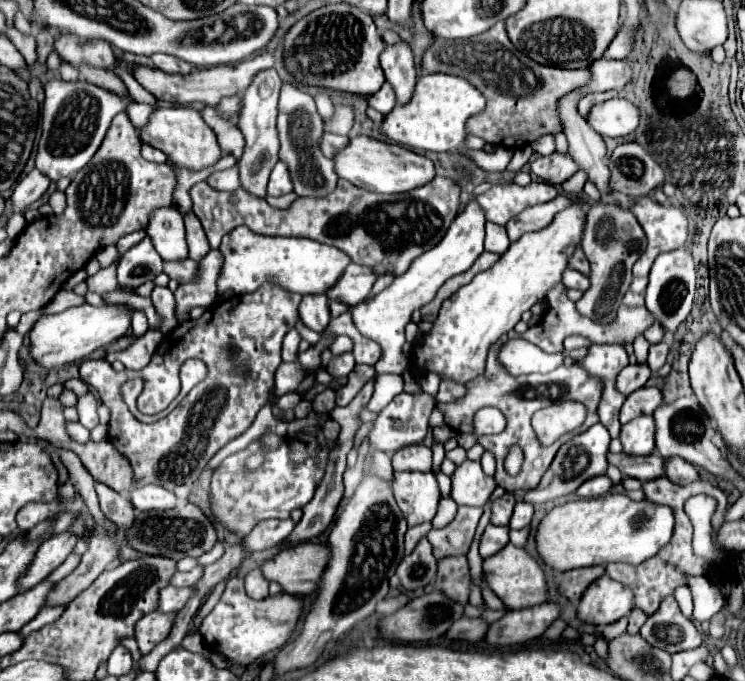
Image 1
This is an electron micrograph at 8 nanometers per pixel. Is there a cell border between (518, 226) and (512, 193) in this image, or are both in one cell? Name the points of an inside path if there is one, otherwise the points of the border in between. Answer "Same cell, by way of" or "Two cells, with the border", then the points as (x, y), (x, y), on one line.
Two cells, with the border (505, 226), (512, 218), (518, 217), (518, 214), (521, 214), (525, 209), (529, 209), (530, 206), (550, 202), (561, 192)

